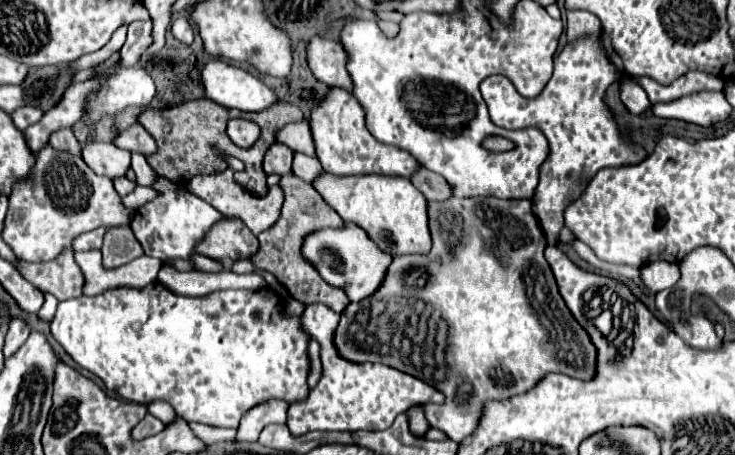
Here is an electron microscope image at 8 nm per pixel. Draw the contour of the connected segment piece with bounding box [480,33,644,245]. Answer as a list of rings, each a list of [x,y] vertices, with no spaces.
[[[592,33],[568,41],[562,53],[554,57],[554,75],[536,99],[522,97],[502,75],[490,75],[480,85],[494,125],[504,129],[540,127],[546,139],[550,139],[550,155],[540,167],[540,183],[532,197],[532,209],[548,245],[556,245],[564,223],[564,209],[582,195],[596,171],[602,167],[634,165],[644,159],[642,149],[618,131],[610,109],[602,101],[606,89],[620,77],[602,49],[600,33]]]

